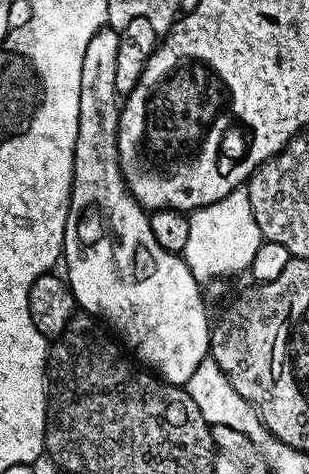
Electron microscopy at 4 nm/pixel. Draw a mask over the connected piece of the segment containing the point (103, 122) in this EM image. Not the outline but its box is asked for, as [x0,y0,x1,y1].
[62,42,210,386]

